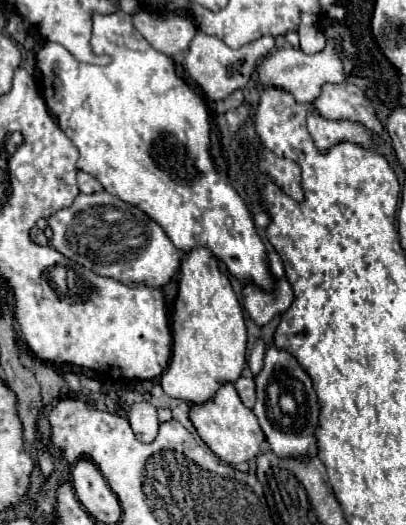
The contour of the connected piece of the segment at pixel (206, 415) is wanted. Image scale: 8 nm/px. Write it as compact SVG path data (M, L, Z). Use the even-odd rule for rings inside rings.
M224 384L212 400L202 406L190 404L190 420L196 426L200 438L210 446L210 450L226 464L242 464L256 458L262 452L264 432L250 408L246 408L234 388L234 384Z

